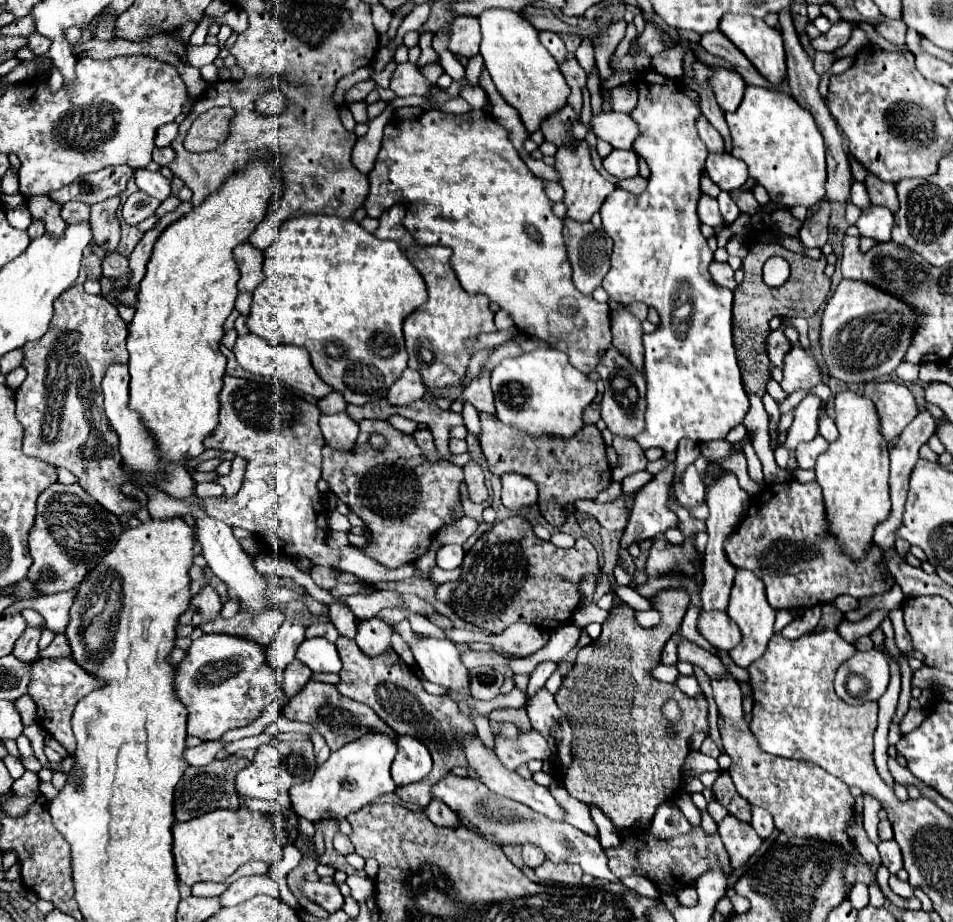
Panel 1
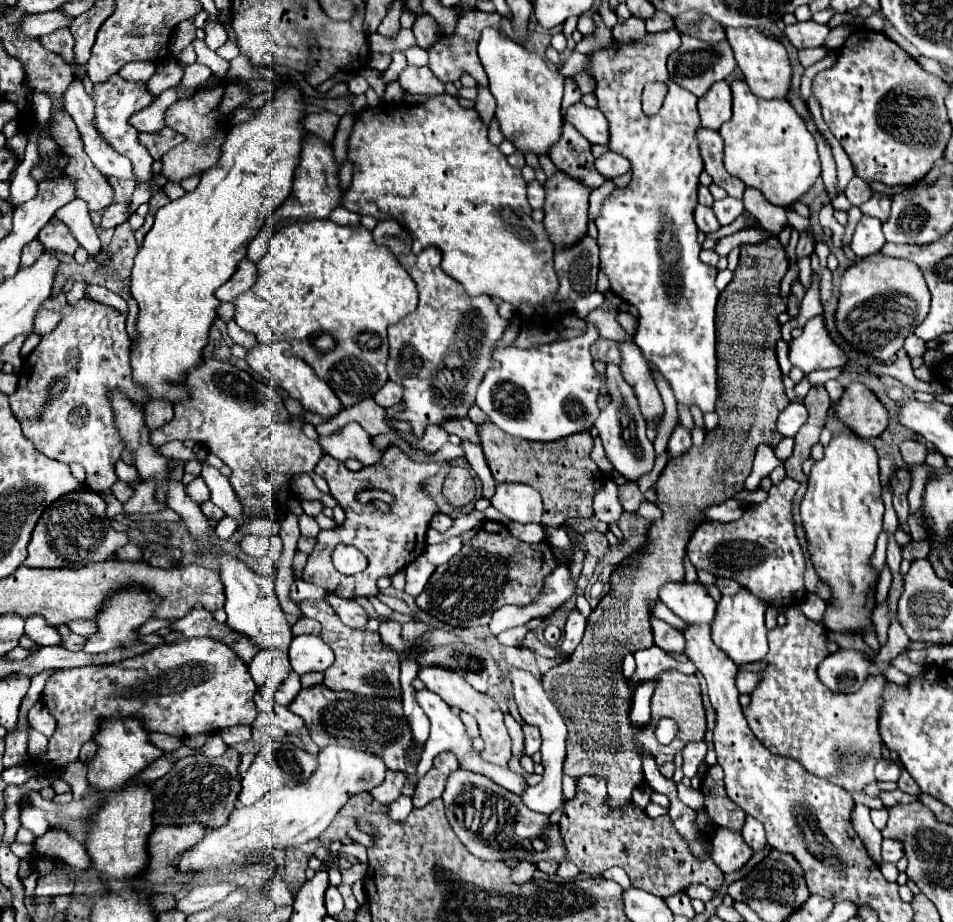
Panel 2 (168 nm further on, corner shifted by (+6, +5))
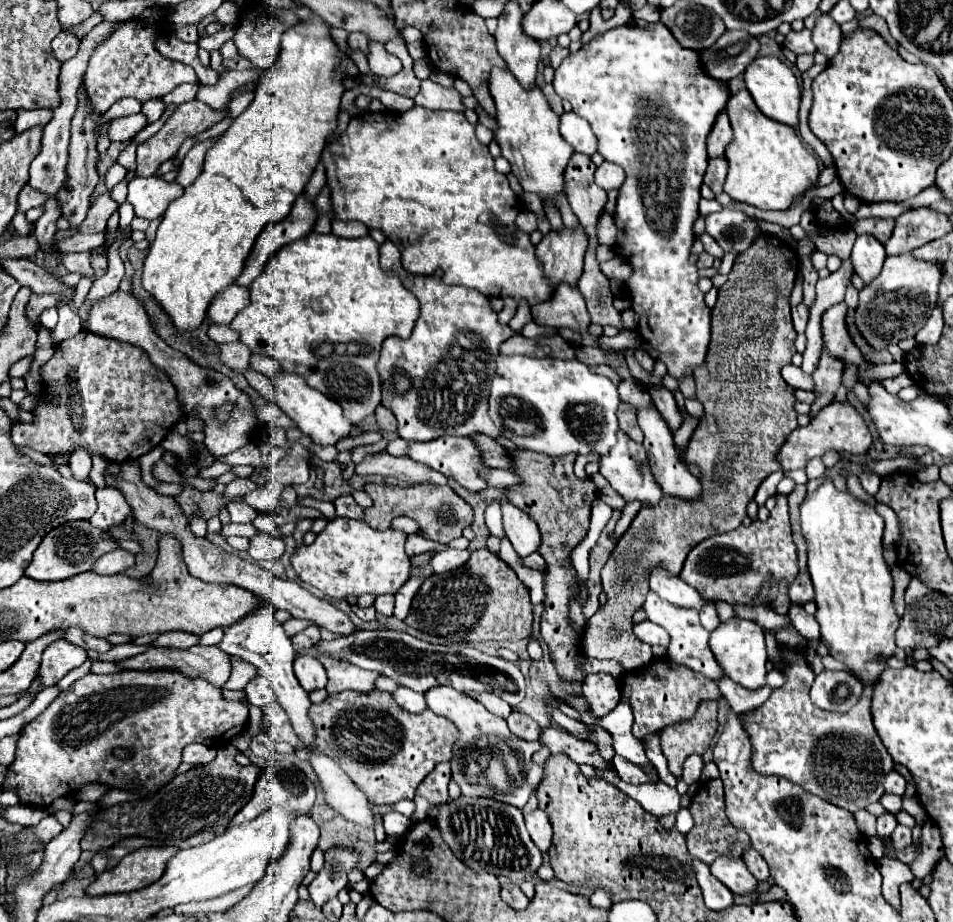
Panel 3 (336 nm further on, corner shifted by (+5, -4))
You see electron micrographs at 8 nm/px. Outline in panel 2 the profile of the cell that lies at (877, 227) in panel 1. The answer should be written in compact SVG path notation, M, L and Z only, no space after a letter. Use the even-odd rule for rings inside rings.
M863 216L855 228L851 250L857 258L865 258L877 254L885 244L885 236L881 232L881 222L871 216Z

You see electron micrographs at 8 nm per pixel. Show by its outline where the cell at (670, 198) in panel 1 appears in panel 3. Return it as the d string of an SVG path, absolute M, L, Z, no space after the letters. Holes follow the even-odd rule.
M662 23L648 27L622 25L598 35L582 45L580 51L570 53L556 69L552 81L556 93L572 103L572 111L592 125L598 137L598 153L626 171L614 213L618 227L614 251L632 267L632 275L622 283L622 289L632 299L632 311L640 315L640 331L648 331L648 335L640 337L658 353L658 361L668 367L668 375L674 379L682 379L688 371L704 365L710 345L712 309L704 303L704 293L698 289L698 267L690 263L688 257L696 241L692 227L698 219L700 185L708 167L706 137L718 109L724 109L730 97L728 85L714 83L714 79L706 79L706 75L698 71L698 59L694 59L694 55L698 53L678 45ZM638 129L666 129L666 141L642 137Z

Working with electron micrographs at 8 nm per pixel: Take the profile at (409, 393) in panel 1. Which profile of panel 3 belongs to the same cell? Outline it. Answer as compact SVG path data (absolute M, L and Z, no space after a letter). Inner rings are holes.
M380 405L376 409L376 419L378 419L378 425L380 425L382 431L388 431L388 433L396 431L396 417L394 417L394 413L388 407Z

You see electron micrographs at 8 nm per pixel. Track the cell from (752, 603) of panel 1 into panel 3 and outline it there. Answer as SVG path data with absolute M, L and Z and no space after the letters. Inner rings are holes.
M732 617L730 621L720 623L712 633L710 633L710 649L718 663L722 665L726 677L736 681L738 685L746 689L758 689L764 687L766 683L766 643L764 643L764 629L750 621L750 619L738 619Z

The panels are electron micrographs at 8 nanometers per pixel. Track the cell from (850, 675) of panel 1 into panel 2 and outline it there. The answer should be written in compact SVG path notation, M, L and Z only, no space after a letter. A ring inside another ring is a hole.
M837 650L835 654L829 654L817 666L817 674L819 674L819 680L831 692L845 692L845 694L849 694L849 692L859 690L859 686L863 684L865 676L867 676L867 668L869 668L869 662L867 662L863 652Z

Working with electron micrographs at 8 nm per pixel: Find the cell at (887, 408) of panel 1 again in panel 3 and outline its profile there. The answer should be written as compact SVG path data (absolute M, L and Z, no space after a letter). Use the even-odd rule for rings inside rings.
M834 401L834 403L826 405L806 427L794 429L794 435L790 435L790 439L786 441L786 447L782 447L778 461L782 463L784 471L804 469L812 457L822 457L824 451L828 451L828 449L860 455L860 453L866 453L870 445L872 445L872 433L868 429L864 417L848 401L844 401L844 403Z

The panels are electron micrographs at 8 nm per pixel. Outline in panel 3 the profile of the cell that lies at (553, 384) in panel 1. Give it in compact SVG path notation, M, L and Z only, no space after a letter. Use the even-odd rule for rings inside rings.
M498 355L496 363L498 367L490 387L488 413L494 425L500 429L500 433L506 439L510 439L518 449L530 449L550 457L558 457L566 453L586 455L590 451L606 455L610 447L616 445L616 431L618 431L616 409L620 397L608 377L592 373L578 359L556 359L556 357L536 359L526 355Z

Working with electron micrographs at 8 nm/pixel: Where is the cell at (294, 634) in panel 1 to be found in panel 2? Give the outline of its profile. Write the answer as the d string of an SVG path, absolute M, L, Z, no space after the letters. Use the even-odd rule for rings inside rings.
M261 650L253 662L249 664L249 674L253 682L257 684L255 692L255 704L259 710L269 710L273 702L273 694L279 688L279 684L289 676L289 656L287 650L273 652L273 650Z

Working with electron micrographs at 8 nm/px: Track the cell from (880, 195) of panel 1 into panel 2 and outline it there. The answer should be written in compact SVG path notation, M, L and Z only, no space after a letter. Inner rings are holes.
M873 194L871 200L867 200L861 206L861 212L863 214L869 214L869 216L875 216L881 222L887 222L889 212L891 212L891 200L889 200L887 194Z

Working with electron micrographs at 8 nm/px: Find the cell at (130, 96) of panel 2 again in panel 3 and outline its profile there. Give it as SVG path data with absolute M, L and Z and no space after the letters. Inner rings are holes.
M134 177L128 183L128 201L138 217L148 221L162 217L168 205L178 199L184 189L178 183L162 181L160 177Z

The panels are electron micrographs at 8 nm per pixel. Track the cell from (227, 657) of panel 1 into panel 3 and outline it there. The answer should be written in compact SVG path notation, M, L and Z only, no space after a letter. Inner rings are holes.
M174 669L158 671L120 671L112 675L86 675L62 691L44 713L22 729L22 739L16 749L16 759L8 767L4 789L18 789L22 805L48 807L56 797L78 791L84 783L106 783L120 789L144 787L158 791L172 779L172 771L180 765L182 749L190 743L204 743L208 747L224 745L234 735L242 733L248 723L248 701L228 701L218 687L200 677L186 677ZM114 747L128 747L134 755L126 761L112 757Z

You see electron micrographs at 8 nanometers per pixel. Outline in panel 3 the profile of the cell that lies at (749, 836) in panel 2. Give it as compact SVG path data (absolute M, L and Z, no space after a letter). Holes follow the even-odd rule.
M748 847L748 849L744 851L742 859L744 859L744 863L748 865L750 873L752 873L758 881L766 881L766 879L770 877L770 873L768 873L768 863L764 861L764 857L762 857L754 847Z

